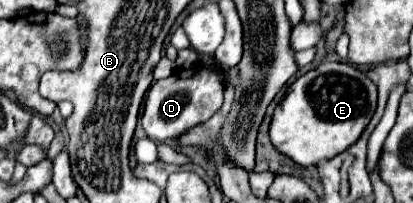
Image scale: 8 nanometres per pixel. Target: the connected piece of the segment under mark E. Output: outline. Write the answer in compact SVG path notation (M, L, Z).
M326 61L320 67L308 71L300 79L296 79L288 87L284 101L274 109L274 117L270 123L272 145L280 153L284 153L286 157L290 157L292 161L296 161L298 165L304 165L304 167L316 165L322 159L336 157L360 139L362 131L366 129L366 125L370 123L370 119L376 111L376 103L378 103L378 89L366 73L350 67L350 63L328 63Z

